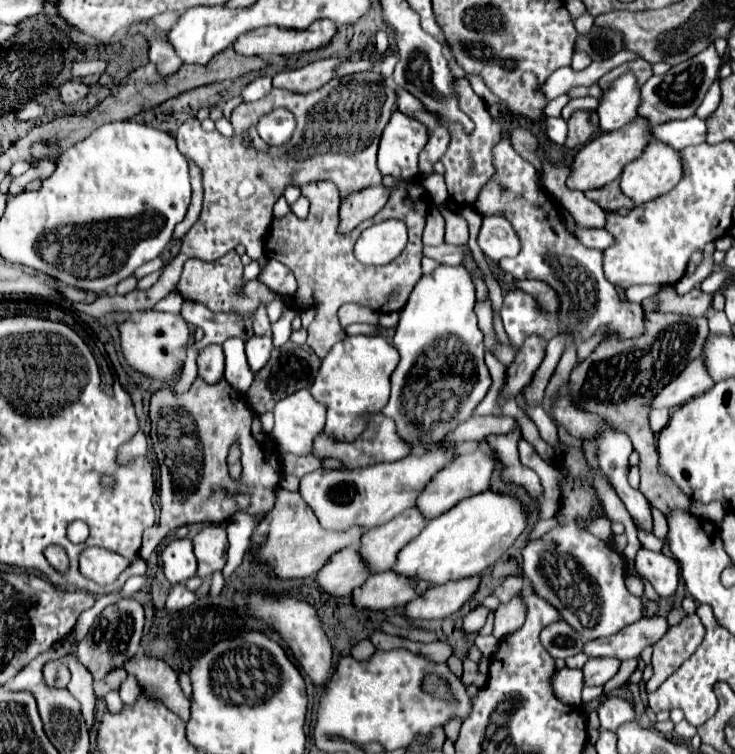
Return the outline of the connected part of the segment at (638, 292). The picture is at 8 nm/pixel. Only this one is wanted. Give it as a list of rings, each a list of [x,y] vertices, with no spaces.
[[[630,286],[624,290],[624,294],[626,294],[626,302],[640,304],[644,298],[650,298],[658,290],[660,290],[660,286]]]

